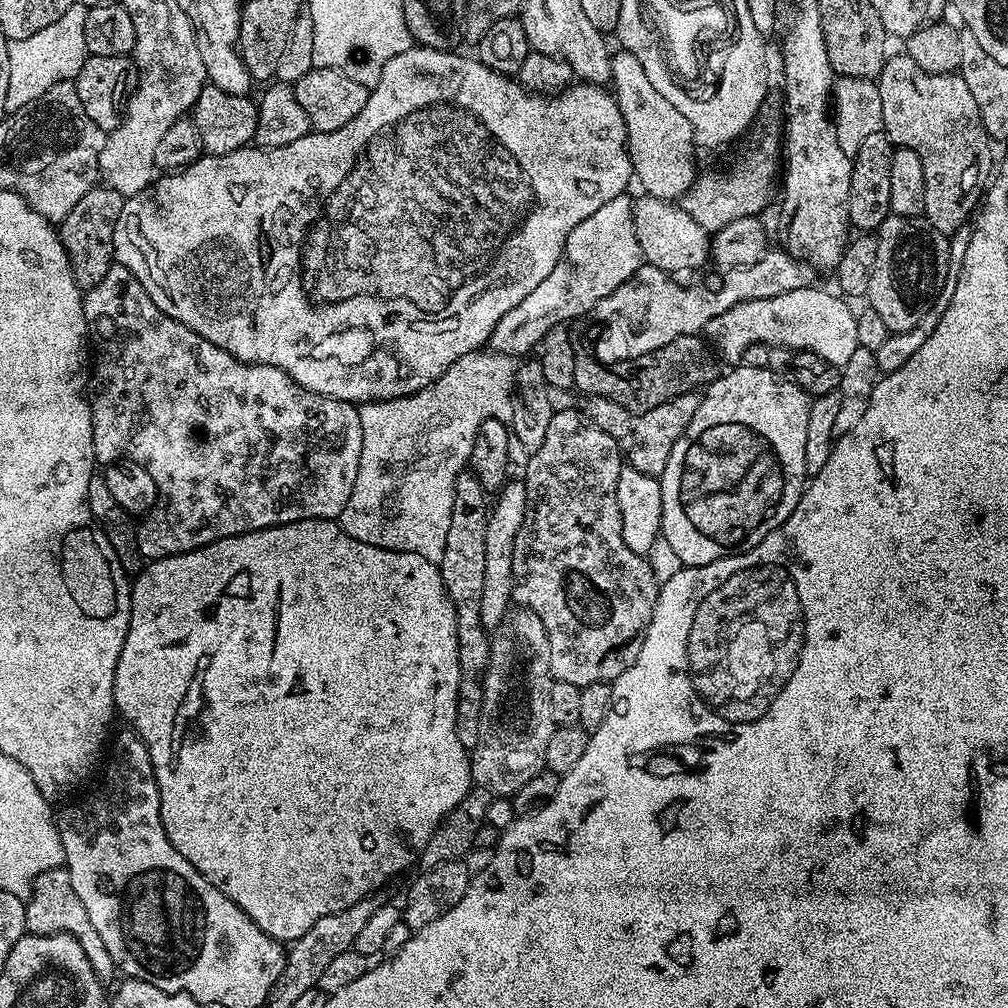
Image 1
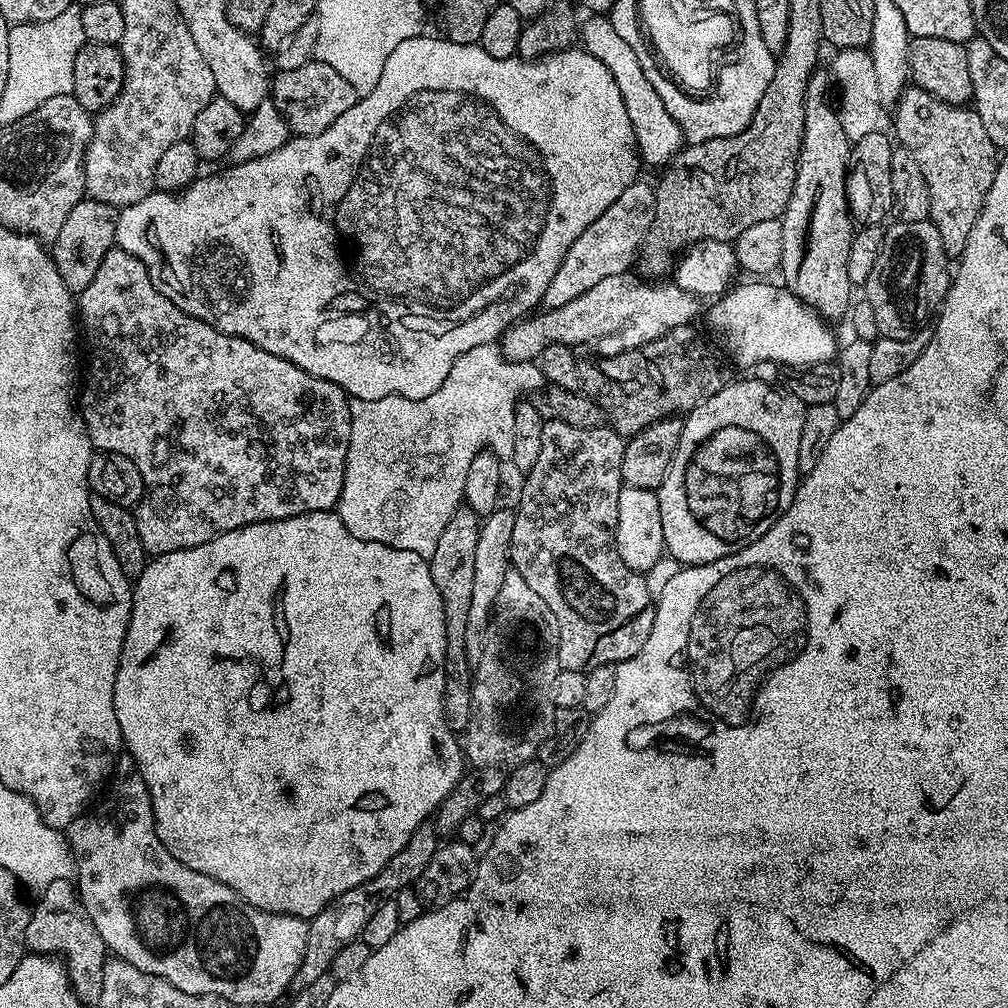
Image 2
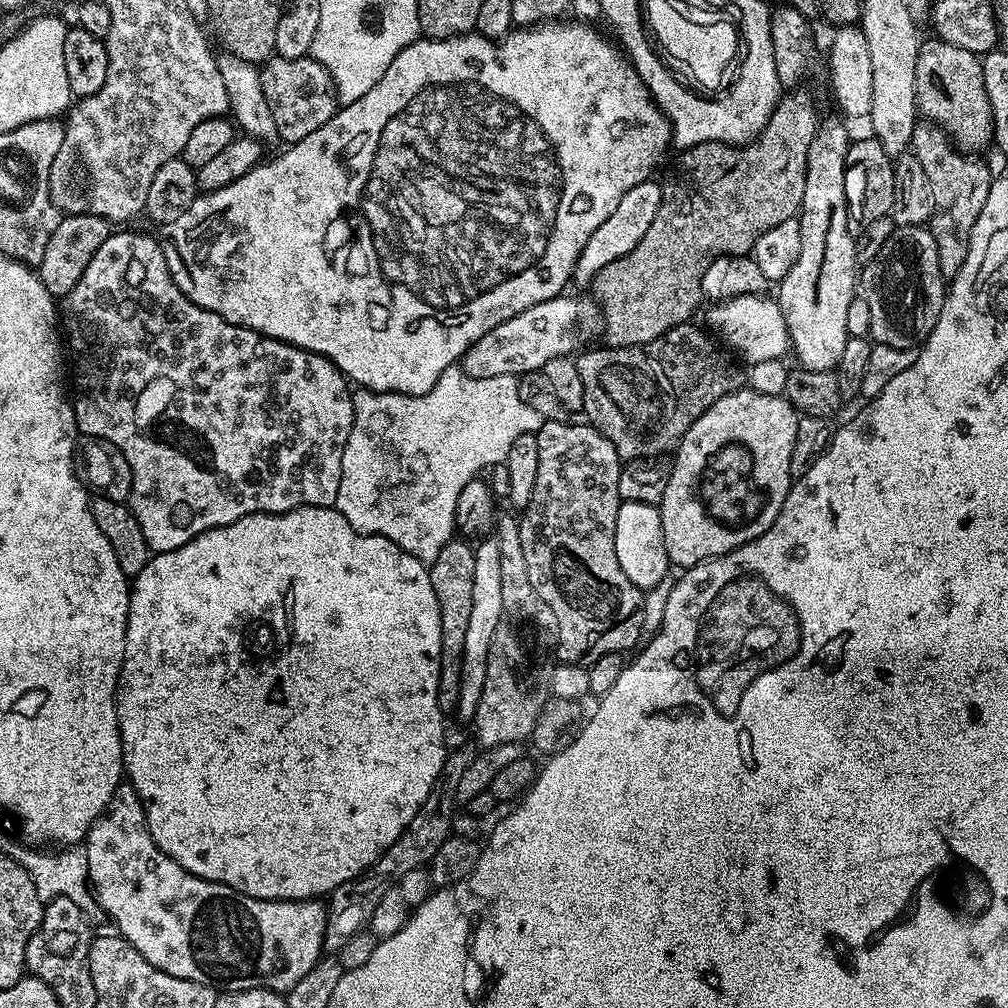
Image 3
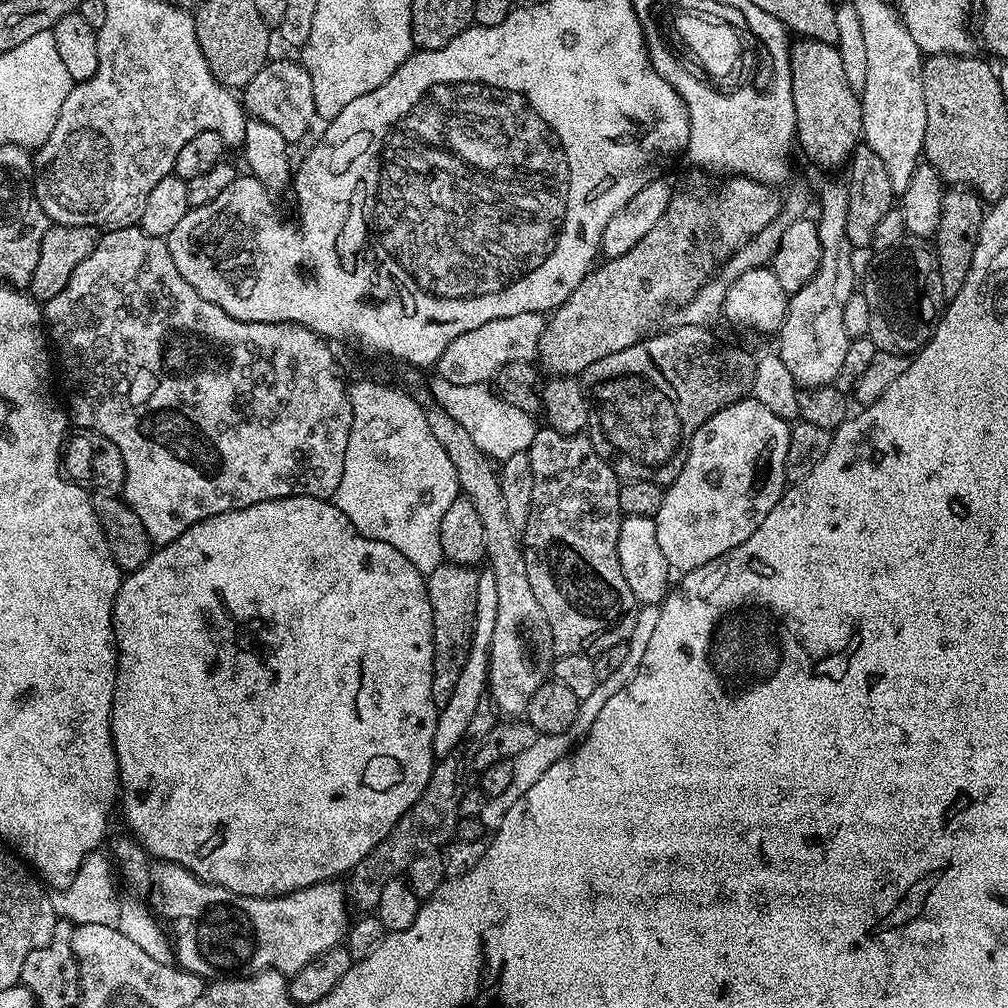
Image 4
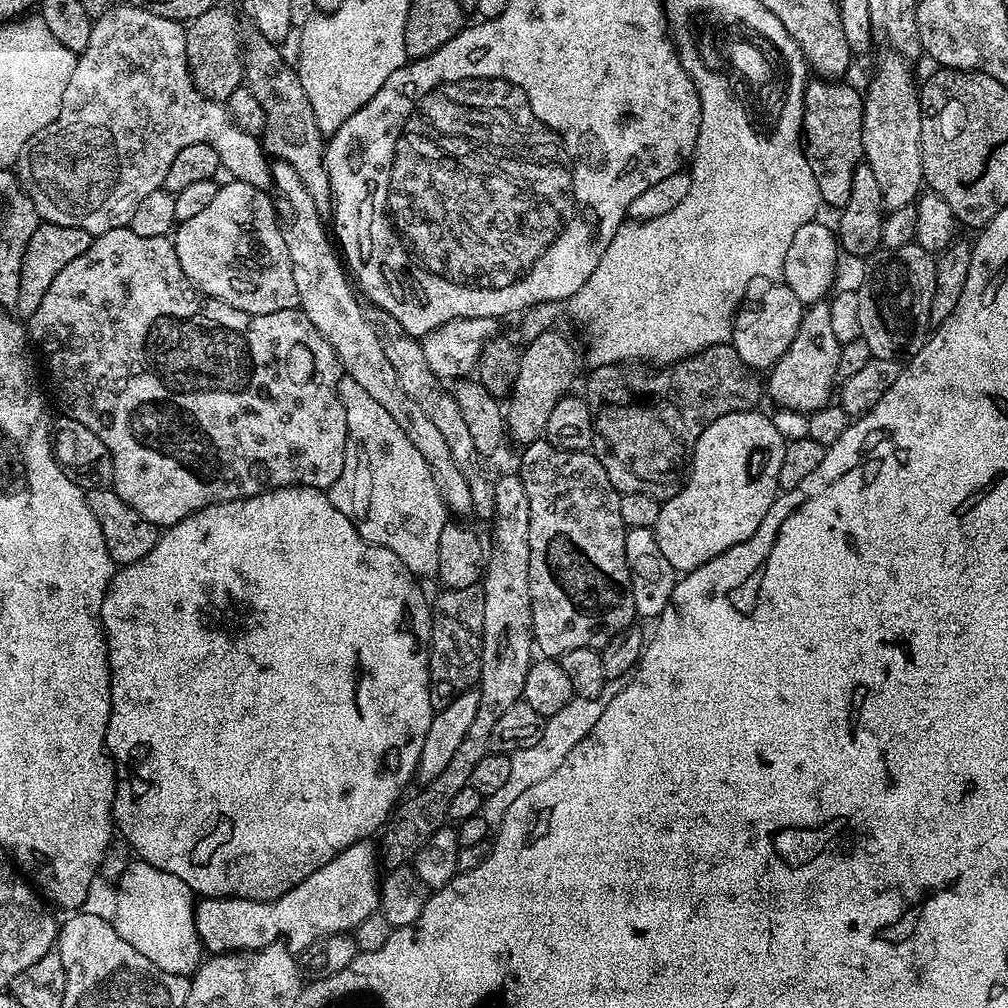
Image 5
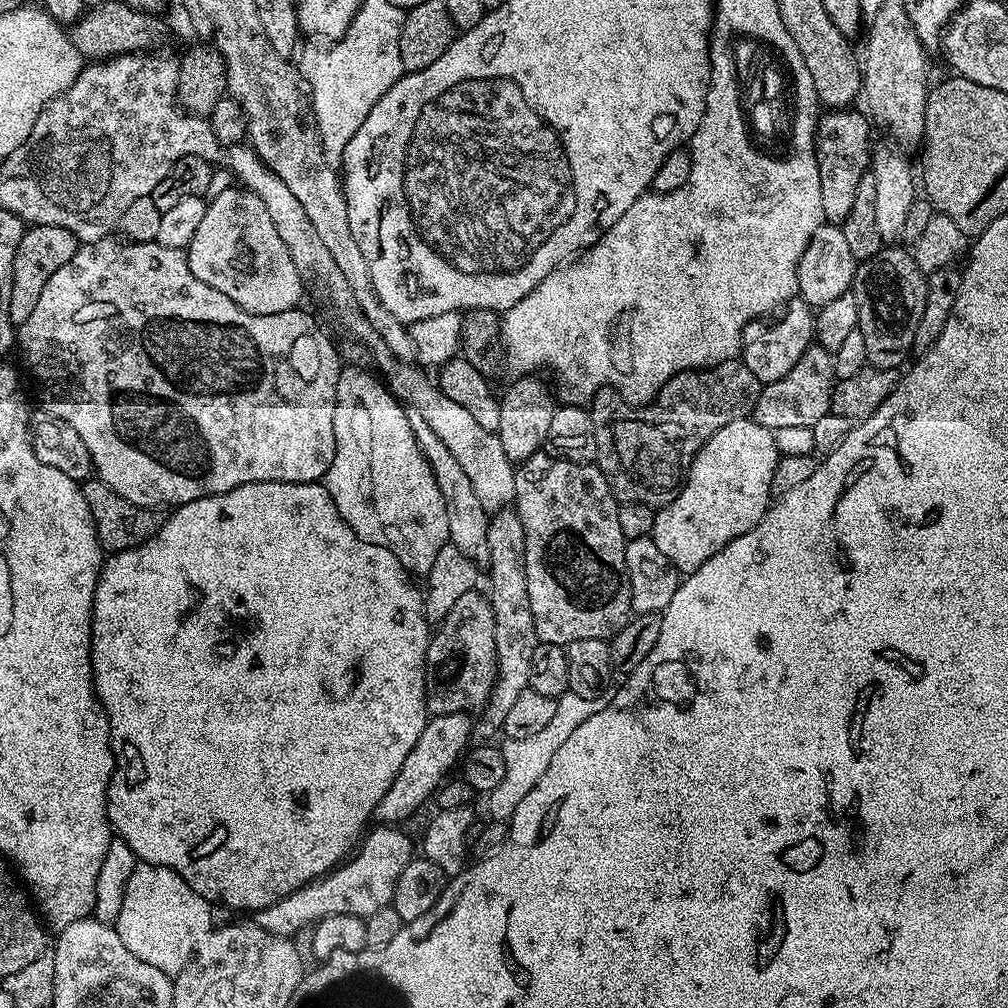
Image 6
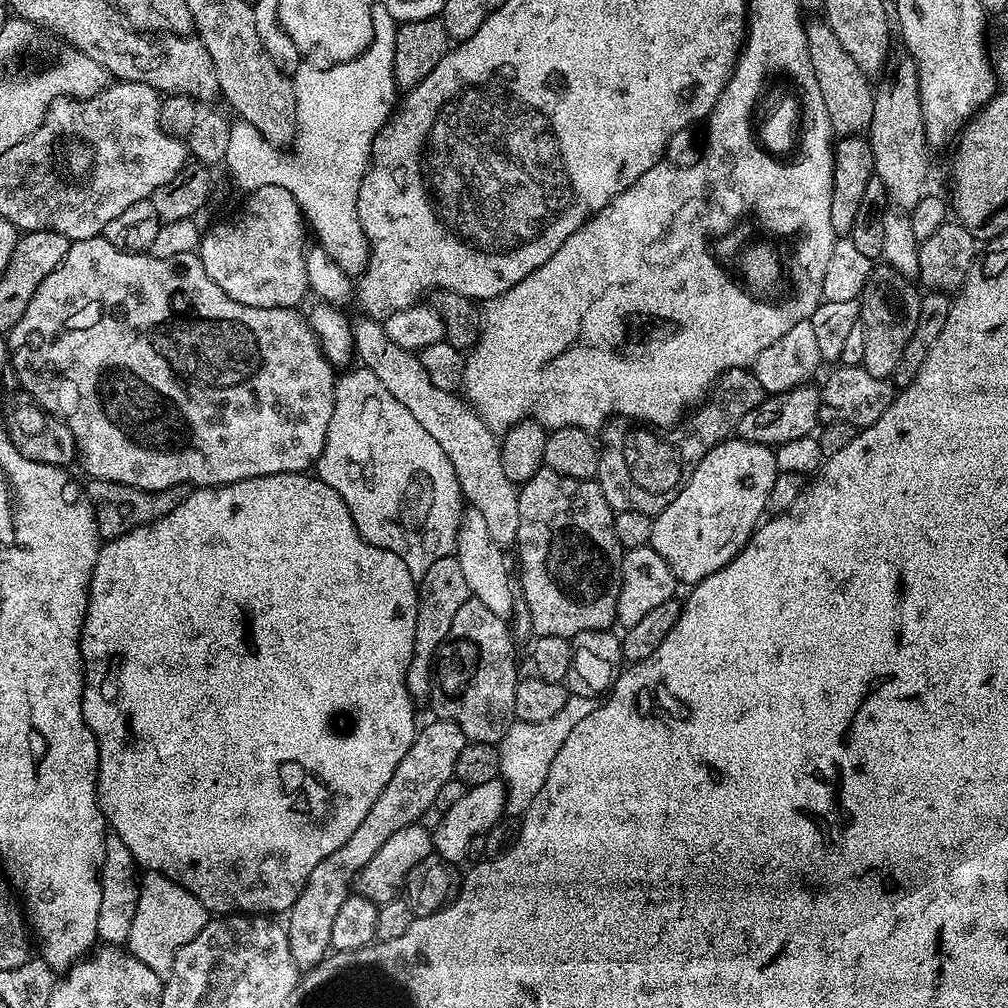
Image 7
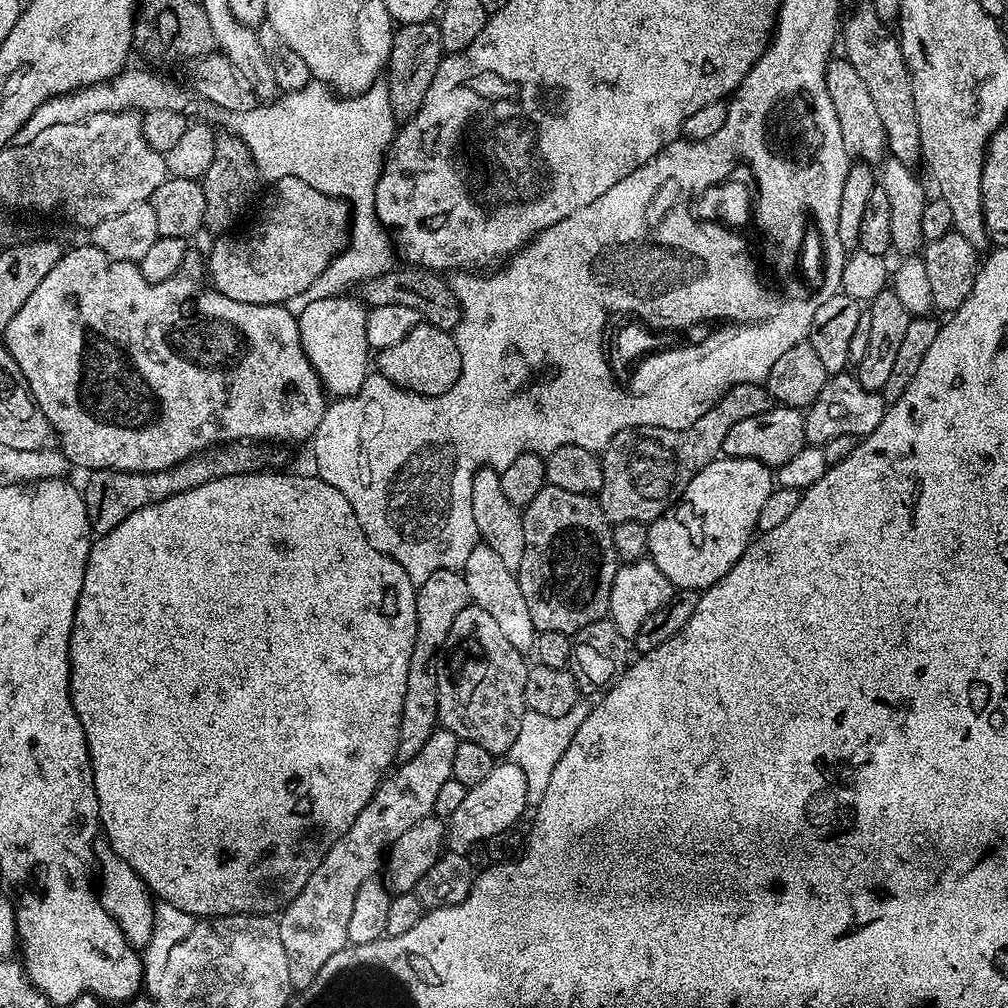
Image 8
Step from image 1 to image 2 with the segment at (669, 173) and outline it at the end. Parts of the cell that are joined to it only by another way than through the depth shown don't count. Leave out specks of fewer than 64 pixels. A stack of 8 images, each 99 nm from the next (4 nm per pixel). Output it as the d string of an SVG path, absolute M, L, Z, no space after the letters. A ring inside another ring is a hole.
M592 14L586 19L588 20L585 23L583 21L580 26L581 45L592 57L598 58L613 75L619 94L622 95L622 102L626 105L626 114L634 126L637 153L641 161L647 167L667 165L683 149L681 127L670 117L666 106L662 105L662 98L658 97L658 92L650 85L650 80L642 70L638 54L619 37L611 19L602 14Z

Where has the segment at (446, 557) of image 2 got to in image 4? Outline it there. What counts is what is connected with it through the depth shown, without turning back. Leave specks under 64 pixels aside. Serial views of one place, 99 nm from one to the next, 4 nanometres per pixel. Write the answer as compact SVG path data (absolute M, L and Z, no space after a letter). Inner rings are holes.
M442 563L438 570L427 573L428 601L434 618L434 674L432 693L436 705L445 704L454 694L454 682L466 666L466 654L472 648L472 635L478 606L478 578L480 572L466 564Z

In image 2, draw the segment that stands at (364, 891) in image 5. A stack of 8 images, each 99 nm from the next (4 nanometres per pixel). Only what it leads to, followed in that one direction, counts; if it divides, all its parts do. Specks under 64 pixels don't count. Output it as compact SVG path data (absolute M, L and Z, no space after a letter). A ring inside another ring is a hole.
M124 754L117 759L107 788L108 797L66 829L76 859L74 883L90 922L102 934L105 949L130 966L186 990L186 994L221 996L232 1006L272 1004L288 987L291 989L298 966L302 966L302 954L306 954L309 921L258 910L230 886L178 862L158 838L150 790L131 756Z

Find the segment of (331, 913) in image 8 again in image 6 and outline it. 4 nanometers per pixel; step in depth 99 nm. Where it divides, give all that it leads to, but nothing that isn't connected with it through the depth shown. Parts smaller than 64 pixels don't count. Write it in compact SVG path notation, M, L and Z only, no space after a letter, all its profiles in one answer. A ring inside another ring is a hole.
M467 712L432 716L418 737L418 742L414 742L414 750L406 754L406 762L402 762L398 778L394 778L394 782L390 782L390 790L382 794L382 802L378 802L374 813L375 819L388 826L400 826L403 825L403 820L410 819L427 800L429 803L440 785L449 779L451 772L448 771L455 764L457 767L461 763L472 740L473 723L473 717Z

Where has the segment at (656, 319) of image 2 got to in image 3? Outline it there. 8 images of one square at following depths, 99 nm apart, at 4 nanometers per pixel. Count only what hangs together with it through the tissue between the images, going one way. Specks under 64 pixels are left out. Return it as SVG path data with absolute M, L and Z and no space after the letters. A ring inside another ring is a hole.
M561 294L546 302L530 304L522 314L502 322L502 326L494 326L490 334L482 334L462 358L463 371L471 379L481 382L495 376L516 378L526 372L543 370L550 358L575 353L576 327L584 316L584 304L578 297L568 295Z

